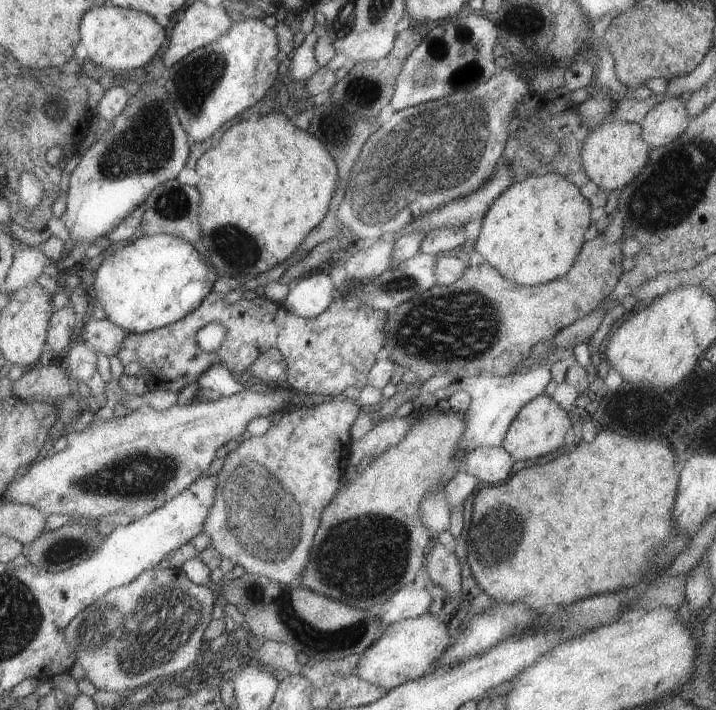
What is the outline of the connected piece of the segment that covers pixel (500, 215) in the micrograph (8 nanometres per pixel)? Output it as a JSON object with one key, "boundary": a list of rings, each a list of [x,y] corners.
{"boundary":[[[545,173],[536,177],[520,177],[489,205],[480,222],[480,231],[473,251],[478,252],[484,259],[483,262],[492,266],[503,278],[519,286],[549,282],[567,274],[569,267],[573,266],[585,242],[583,234],[591,224],[589,211],[589,202],[579,193],[579,188],[560,174]]]}

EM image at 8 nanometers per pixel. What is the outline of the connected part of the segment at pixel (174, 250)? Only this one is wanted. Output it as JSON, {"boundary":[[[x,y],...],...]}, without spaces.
{"boundary":[[[171,234],[141,235],[130,244],[107,255],[95,270],[90,300],[103,308],[106,319],[126,332],[144,333],[173,324],[193,312],[211,292],[217,272],[208,260],[194,249],[191,243]]]}

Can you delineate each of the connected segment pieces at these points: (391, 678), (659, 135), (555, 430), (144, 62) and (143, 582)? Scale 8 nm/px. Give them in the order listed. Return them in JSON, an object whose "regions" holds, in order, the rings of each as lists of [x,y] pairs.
{"regions":[[[[429,611],[394,622],[387,625],[373,644],[361,653],[355,666],[355,676],[365,682],[377,684],[387,691],[407,681],[415,680],[435,668],[437,658],[441,658],[453,635],[453,627],[445,626],[439,617]]],[[[667,98],[652,106],[639,124],[641,138],[652,149],[673,142],[685,132],[690,117],[681,98]]],[[[542,391],[517,411],[517,416],[509,423],[501,447],[505,448],[505,452],[514,461],[539,458],[563,445],[569,445],[570,429],[571,422],[567,418],[565,409]]],[[[110,3],[105,6],[90,8],[81,16],[79,21],[80,42],[86,50],[86,58],[101,66],[105,71],[135,70],[149,66],[151,58],[155,56],[157,50],[165,43],[163,29],[163,27],[155,22],[152,16],[144,12],[121,8]]],[[[154,568],[141,572],[141,574],[129,582],[129,584],[109,590],[103,598],[86,606],[67,623],[65,630],[63,630],[63,636],[65,636],[65,642],[69,644],[69,650],[73,650],[73,665],[79,664],[83,670],[84,676],[96,689],[121,693],[123,690],[133,690],[133,688],[139,689],[144,685],[150,684],[150,682],[153,682],[155,679],[167,682],[169,679],[181,676],[183,673],[185,674],[186,669],[195,669],[197,662],[202,661],[203,653],[201,652],[201,645],[205,643],[202,638],[203,632],[205,632],[205,628],[207,628],[207,624],[209,624],[211,620],[213,605],[218,602],[219,597],[212,586],[197,587],[196,584],[191,582],[179,569]]]]}

